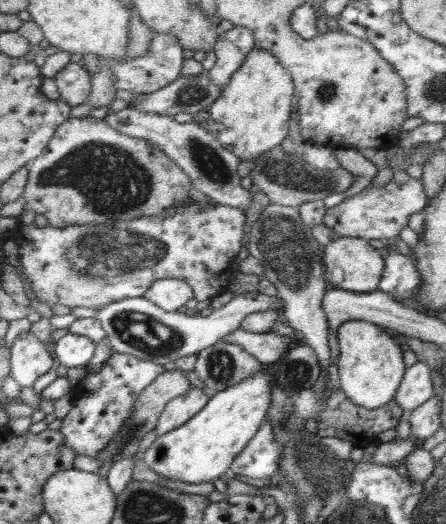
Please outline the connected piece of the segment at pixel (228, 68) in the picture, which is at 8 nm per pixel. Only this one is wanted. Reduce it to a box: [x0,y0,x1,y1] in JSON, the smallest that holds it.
[207,26,255,89]

